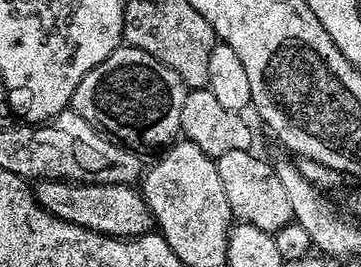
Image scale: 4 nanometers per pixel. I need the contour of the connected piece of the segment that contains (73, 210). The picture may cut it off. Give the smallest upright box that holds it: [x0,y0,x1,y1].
[33,180,152,238]

